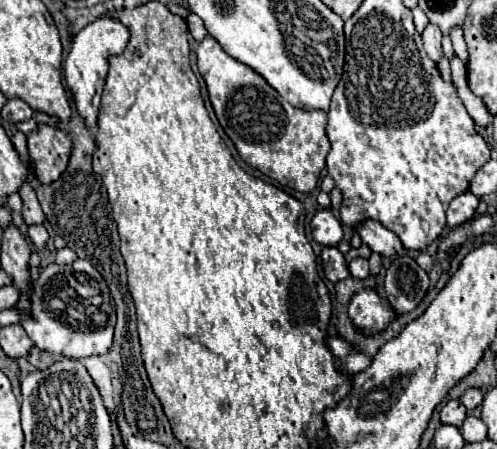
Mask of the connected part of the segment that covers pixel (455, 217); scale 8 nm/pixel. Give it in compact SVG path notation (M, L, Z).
M470 190L464 192L464 194L460 194L458 198L454 198L450 202L448 210L446 210L446 214L448 214L448 226L454 228L454 226L460 226L466 220L470 220L472 214L476 212L476 208L478 208L478 202L480 200Z

